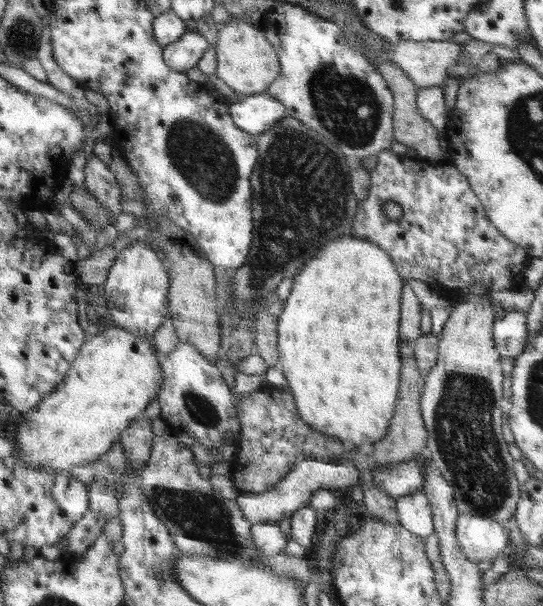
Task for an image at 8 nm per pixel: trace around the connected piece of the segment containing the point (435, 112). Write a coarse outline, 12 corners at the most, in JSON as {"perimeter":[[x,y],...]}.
{"perimeter":[[443,86],[420,88],[420,114],[439,132],[446,127]]}

